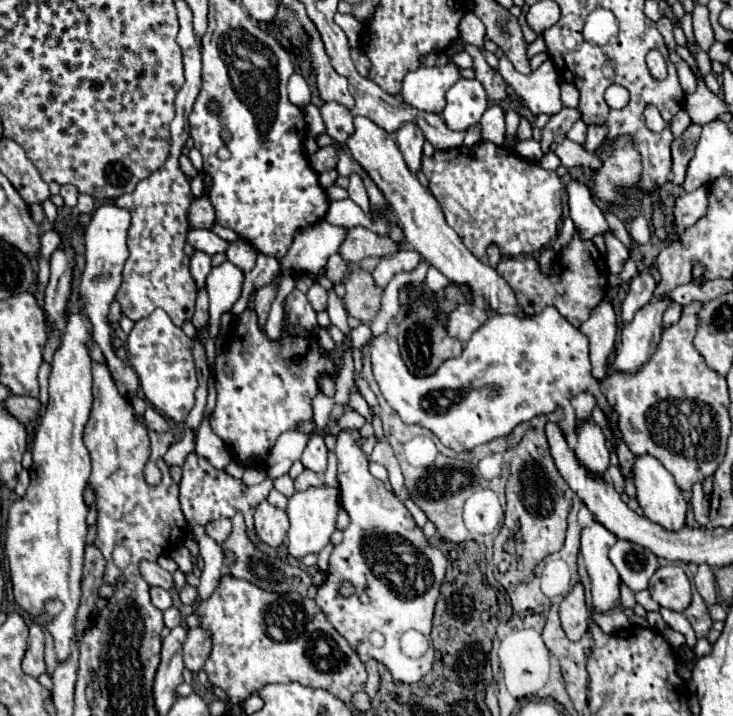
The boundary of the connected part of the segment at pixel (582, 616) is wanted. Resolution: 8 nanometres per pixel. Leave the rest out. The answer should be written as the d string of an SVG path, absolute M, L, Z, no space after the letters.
M576 584L572 592L560 602L560 624L568 640L580 640L588 630L588 608L584 602L584 588Z

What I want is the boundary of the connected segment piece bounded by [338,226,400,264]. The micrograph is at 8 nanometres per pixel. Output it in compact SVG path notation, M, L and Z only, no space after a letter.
M356 226L346 230L346 240L342 242L342 248L338 250L338 254L346 262L358 264L368 256L388 256L388 254L394 254L396 250L400 250L400 246L392 238L380 238L374 232L362 226Z

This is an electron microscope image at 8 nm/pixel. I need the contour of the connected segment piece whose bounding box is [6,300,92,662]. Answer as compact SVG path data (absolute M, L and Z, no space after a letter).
M78 300L66 314L66 328L62 330L60 344L50 362L50 400L32 444L34 464L30 468L30 488L24 498L10 506L6 528L6 556L10 562L16 602L28 614L40 614L48 598L58 598L64 604L58 618L48 624L48 630L54 636L58 662L70 656L88 530L88 506L84 504L82 492L90 476L90 456L82 442L82 432L92 410L90 342L92 324L82 300Z

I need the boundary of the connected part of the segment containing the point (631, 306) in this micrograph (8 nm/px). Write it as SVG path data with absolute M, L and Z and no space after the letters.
M642 272L632 278L626 300L622 302L622 322L624 324L628 324L634 318L634 314L650 300L654 288L656 288L656 280L648 272Z

